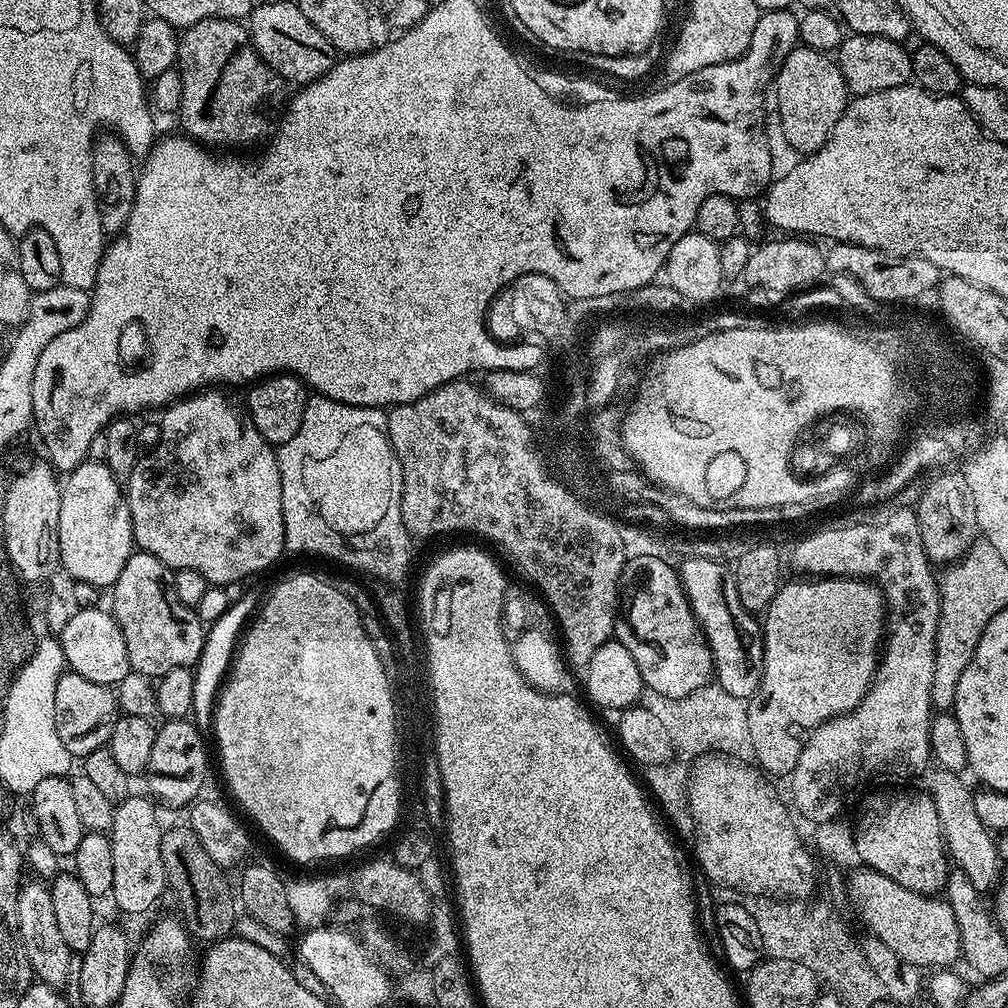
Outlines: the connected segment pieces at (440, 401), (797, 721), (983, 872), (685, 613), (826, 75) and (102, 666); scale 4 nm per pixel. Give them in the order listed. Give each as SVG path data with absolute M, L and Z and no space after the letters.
M461 378L452 380L449 384L442 385L438 390L426 394L422 399L415 400L413 404L395 405L387 413L388 437L392 439L392 445L396 451L398 462L402 466L404 475L404 493L402 494L402 522L406 526L409 536L417 541L428 540L431 536L448 536L451 532L469 532L472 536L481 536L489 540L494 547L500 548L500 552L525 576L527 583L534 586L535 591L547 601L552 615L559 627L559 635L562 637L563 651L566 660L573 669L587 669L590 658L594 658L594 650L602 646L607 640L613 639L618 628L618 616L616 620L616 603L620 600L620 579L626 572L623 563L623 553L619 533L612 524L608 523L608 514L603 511L595 512L591 503L580 500L566 485L557 480L550 471L545 457L532 445L532 428L527 424L525 417L508 408L505 404L499 404L493 396L489 396L483 387L475 388L471 379Z
M825 576L823 578L796 579L800 580L792 580L789 584L788 581L781 583L778 594L774 596L770 602L770 606L762 616L764 677L760 680L760 697L751 705L748 716L750 738L752 739L751 751L753 753L756 752L757 758L755 757L755 759L758 761L759 767L768 774L773 774L772 772L791 774L796 768L798 758L802 754L804 742L811 736L812 732L827 723L828 720L835 719L836 716L853 712L864 701L864 696L875 681L878 665L882 659L882 645L886 640L886 601L883 592L880 591L879 584L870 580L858 580L854 576Z
M941 771L941 776L932 780L930 795L936 804L940 825L944 831L944 846L953 861L964 869L964 873L978 886L978 890L985 894L991 893L1000 883L1002 877L1002 861L1000 851L996 849L996 840L989 828L984 825L982 818L978 818L976 797L973 789L968 789L960 781L959 775Z
M646 557L638 568L644 571L644 581L628 604L628 617L618 628L618 639L634 654L645 685L666 697L682 698L694 694L713 679L712 648L696 619L692 603L684 592L680 573L667 564L668 560Z
M797 46L776 73L774 92L780 103L780 128L788 144L800 154L817 152L832 136L838 118L848 109L850 93L835 59L827 52Z
M84 606L70 622L66 622L66 630L58 633L58 639L64 651L65 665L71 671L82 674L82 678L90 678L90 682L98 682L115 686L126 678L129 672L126 642L122 638L122 630L111 611L100 609L100 606Z

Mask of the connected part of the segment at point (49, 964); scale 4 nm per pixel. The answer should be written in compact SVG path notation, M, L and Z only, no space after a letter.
M44 882L35 883L25 883L16 895L16 928L20 933L20 941L24 943L26 958L30 962L35 979L39 983L48 984L60 990L68 979L70 981L73 979L74 954L70 946L66 946L66 941L58 930L51 887Z

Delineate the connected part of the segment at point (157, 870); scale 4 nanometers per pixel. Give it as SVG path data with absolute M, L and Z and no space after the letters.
M133 794L116 804L110 839L114 850L114 886L110 893L113 900L128 916L148 912L166 892L168 879L162 862L162 823L156 817L156 808L144 796Z

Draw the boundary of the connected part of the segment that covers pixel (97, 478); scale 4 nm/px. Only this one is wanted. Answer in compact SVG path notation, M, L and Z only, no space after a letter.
M87 459L67 473L60 493L62 510L58 514L58 538L63 571L81 584L111 589L134 551L132 519L121 481L113 476L107 464Z

